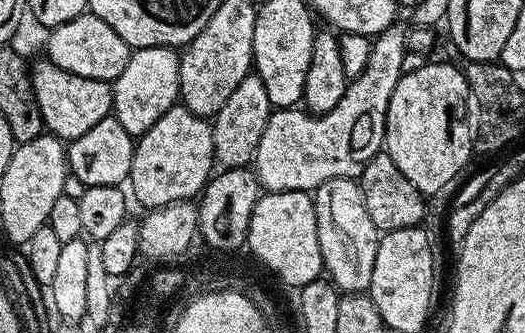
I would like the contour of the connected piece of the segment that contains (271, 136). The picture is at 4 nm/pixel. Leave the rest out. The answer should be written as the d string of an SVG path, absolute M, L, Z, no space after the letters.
M397 20L372 41L368 63L362 75L352 79L345 96L330 112L314 115L296 107L274 109L257 144L253 169L260 187L273 191L313 192L325 180L358 179L364 164L380 153L386 139L389 100L402 74L408 27Z

